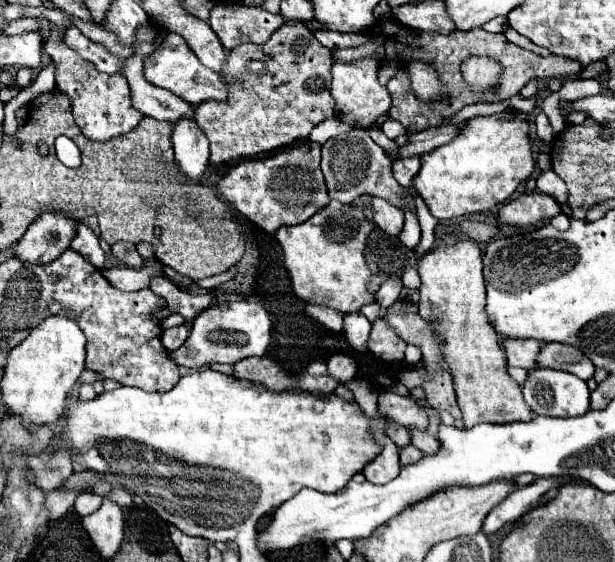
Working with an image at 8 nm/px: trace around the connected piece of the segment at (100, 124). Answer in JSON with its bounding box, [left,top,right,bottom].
[45,27,143,141]

